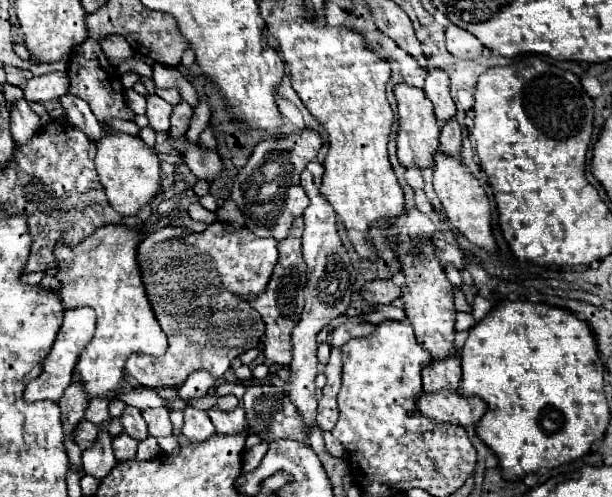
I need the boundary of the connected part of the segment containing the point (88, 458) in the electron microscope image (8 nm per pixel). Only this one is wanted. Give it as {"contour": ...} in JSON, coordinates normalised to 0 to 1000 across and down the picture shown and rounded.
{"contour":[[[163,869],[157,893],[137,905],[134,938],[144,958],[154,958],[160,966],[173,962],[183,950],[183,942],[190,938],[190,922],[183,909],[183,877],[176,869]]]}

